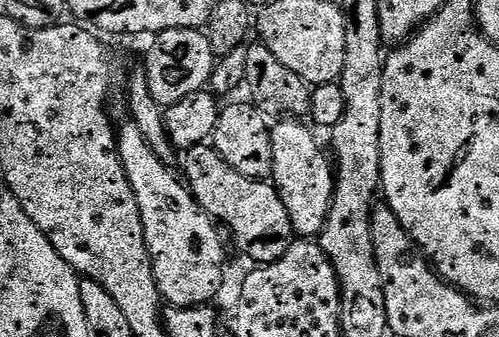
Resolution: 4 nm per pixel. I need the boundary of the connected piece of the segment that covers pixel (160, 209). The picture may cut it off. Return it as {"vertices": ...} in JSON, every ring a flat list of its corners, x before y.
{"vertices":[[135,120,125,121,124,125,120,124,117,129,119,158,125,167,125,175,133,187,133,195,139,204,159,294,167,305,191,307,214,302,215,292,223,281,223,241,215,230,216,222,191,196,191,191,186,184,167,170,168,162,161,160,153,151,153,147,149,147,149,143,145,141,145,135,141,133,141,127,137,127]]}

